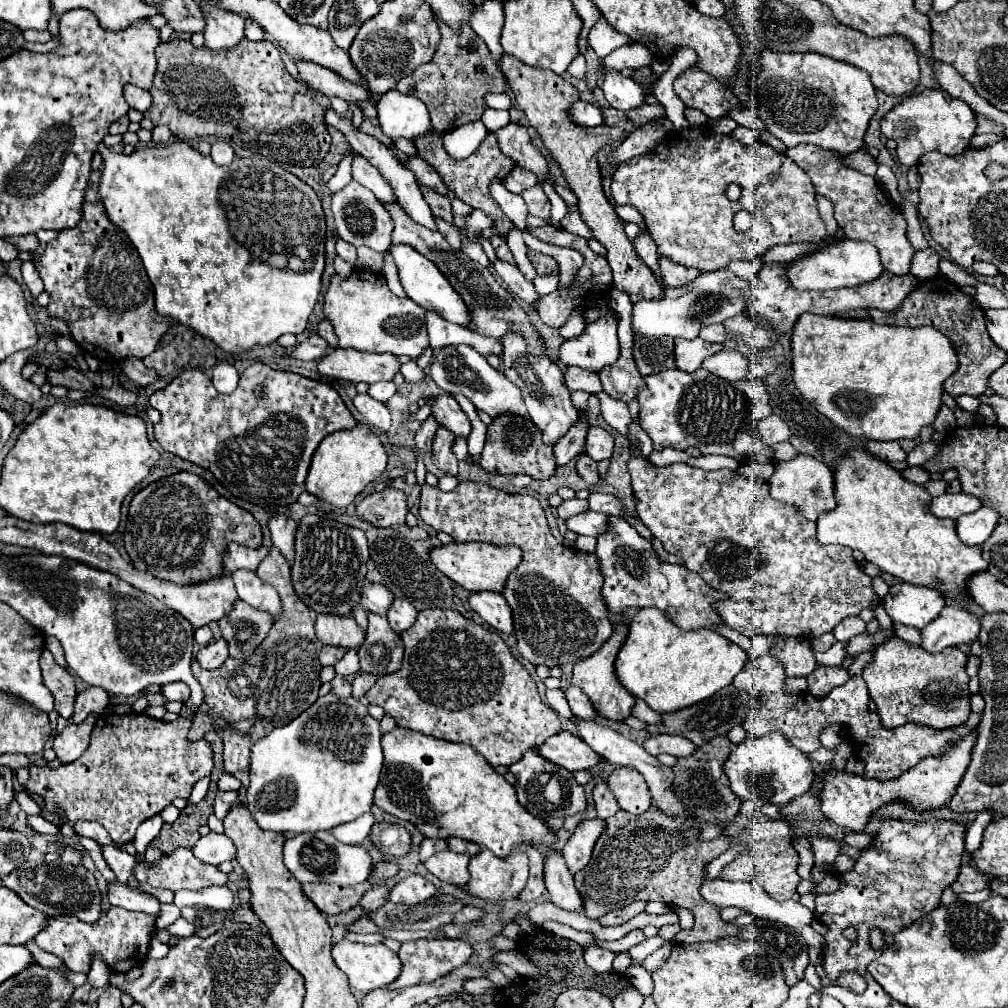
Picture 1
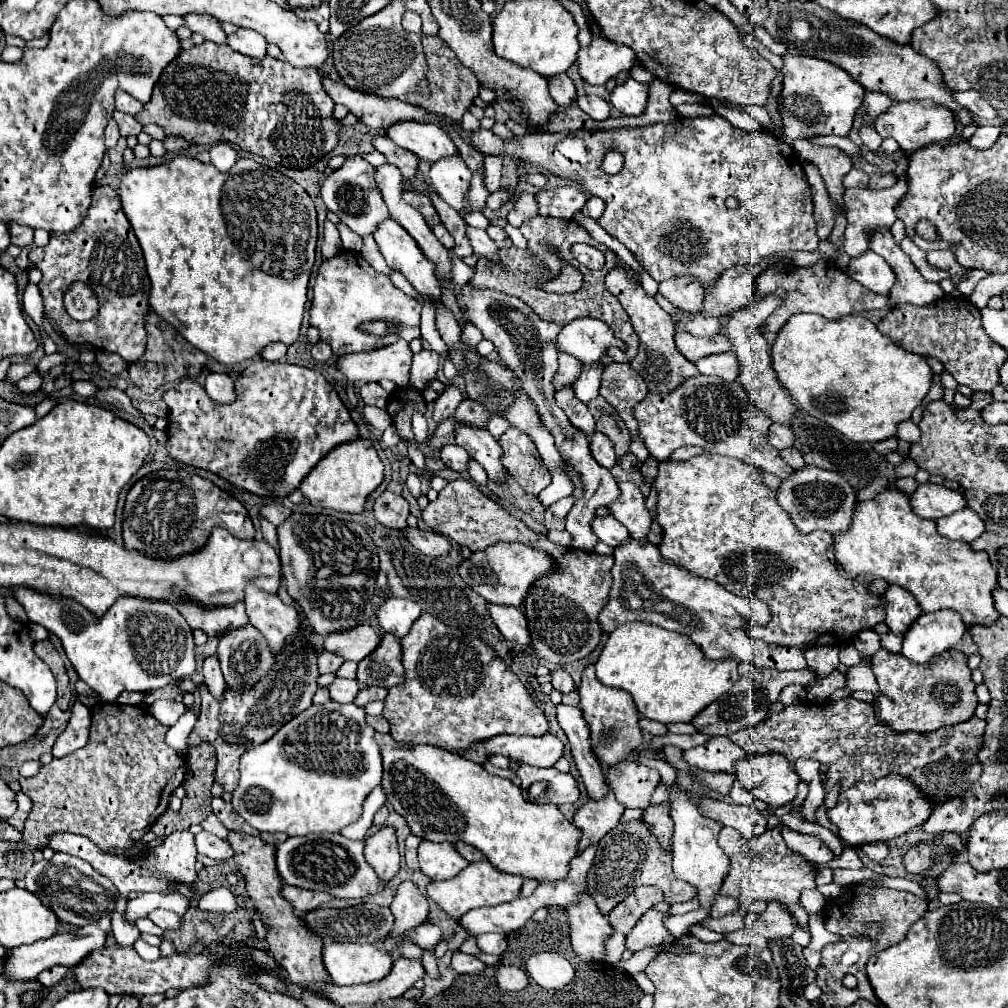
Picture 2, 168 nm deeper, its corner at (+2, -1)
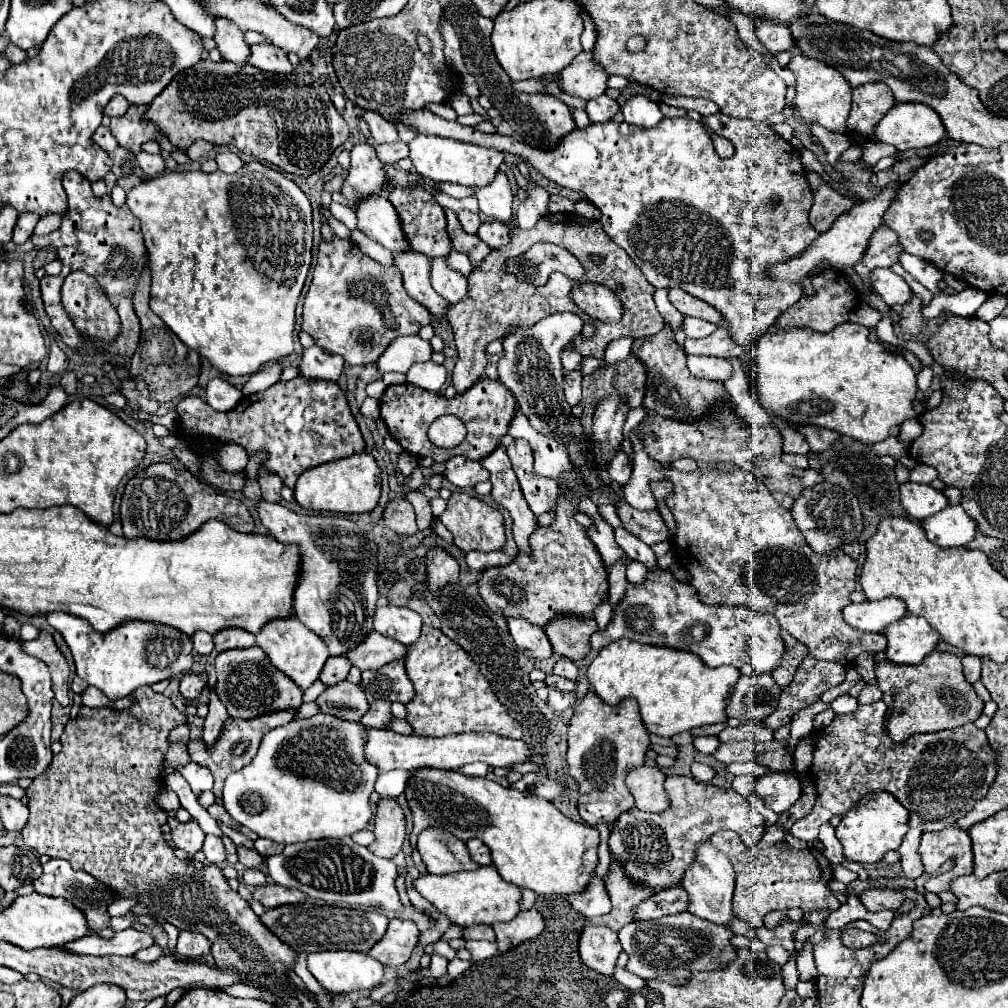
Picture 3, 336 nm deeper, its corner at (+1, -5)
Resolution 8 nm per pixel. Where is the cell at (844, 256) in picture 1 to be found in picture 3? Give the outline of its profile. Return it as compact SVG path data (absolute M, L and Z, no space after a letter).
M879 268L879 270L875 270L871 278L873 278L873 286L875 286L877 294L879 294L879 296L883 298L883 302L889 304L889 306L895 306L895 304L903 306L903 304L907 304L907 302L911 300L911 296L913 296L913 292L911 292L911 288L907 286L907 282L905 282L901 276L897 276L895 272L891 272L889 268Z

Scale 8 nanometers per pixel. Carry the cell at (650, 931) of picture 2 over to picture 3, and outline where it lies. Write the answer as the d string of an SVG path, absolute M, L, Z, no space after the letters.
M679 912L657 920L631 922L619 932L621 946L629 954L625 970L637 974L643 980L661 980L673 986L683 986L695 972L729 966L737 958L731 938L733 930L729 926L717 926L689 912Z

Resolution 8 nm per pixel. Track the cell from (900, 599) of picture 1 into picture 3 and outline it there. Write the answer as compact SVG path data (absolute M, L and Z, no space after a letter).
M883 598L877 602L861 602L847 604L843 610L843 618L861 632L879 632L891 622L903 618L907 614L905 604L899 598Z

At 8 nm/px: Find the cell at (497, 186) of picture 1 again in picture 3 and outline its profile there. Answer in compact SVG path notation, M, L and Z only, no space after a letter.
M419 134L409 142L409 150L411 150L409 158L413 160L413 166L421 176L431 178L435 182L455 182L469 188L487 186L495 178L495 172L499 170L499 166L503 164L503 154L499 150L483 148L463 140L453 140L453 138L437 138L433 134L429 136Z

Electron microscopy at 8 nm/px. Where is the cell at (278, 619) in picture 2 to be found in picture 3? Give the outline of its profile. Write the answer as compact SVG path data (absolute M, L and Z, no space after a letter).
M295 616L285 620L273 620L263 626L263 630L257 634L257 646L267 654L271 664L287 674L301 690L307 690L319 678L319 672L329 658L325 642L311 630L307 630L307 626L303 626L303 622L299 622Z

